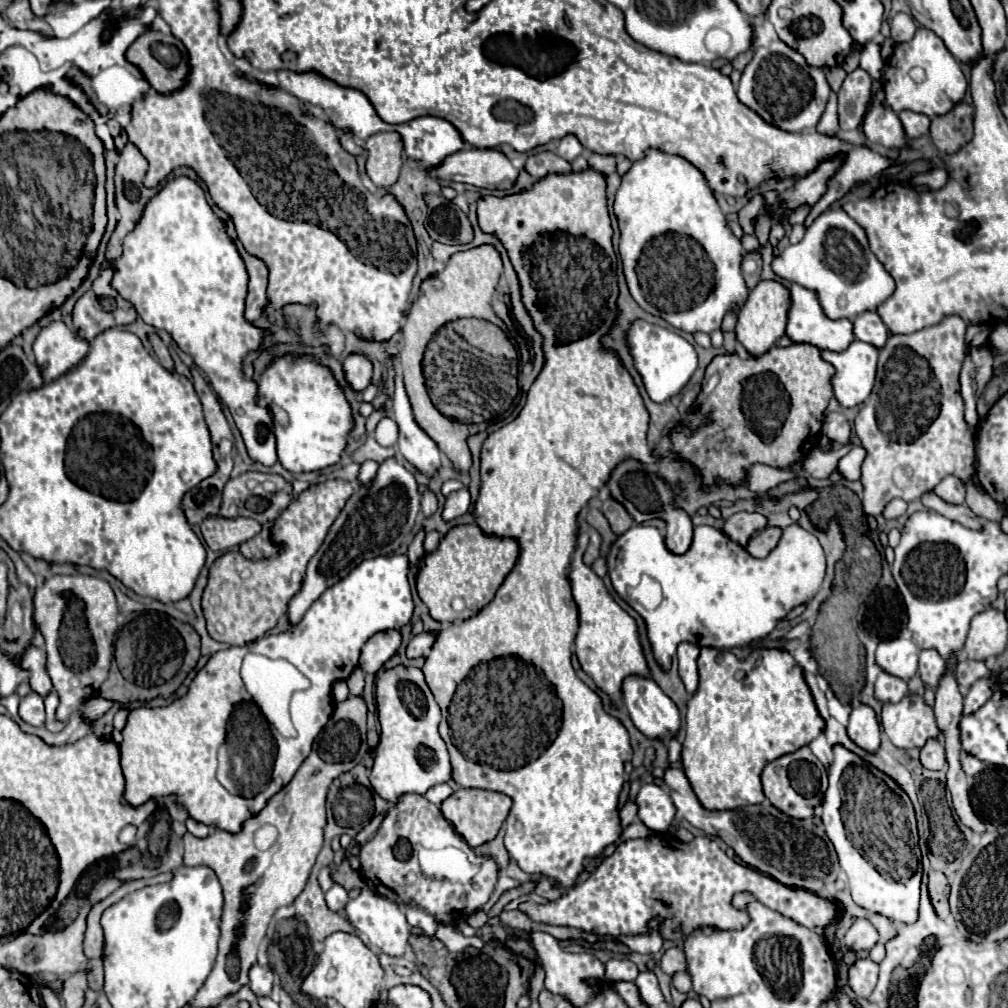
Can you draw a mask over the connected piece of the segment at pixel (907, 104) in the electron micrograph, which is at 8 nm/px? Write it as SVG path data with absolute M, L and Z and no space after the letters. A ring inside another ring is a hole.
M920 27L916 31L916 35L912 37L912 41L898 43L894 47L894 53L882 75L882 87L886 93L886 105L892 111L900 113L904 109L910 109L914 113L924 113L928 117L936 117L936 115L948 113L958 101L962 101L968 83L966 83L966 77L964 77L958 61L946 49L944 41L938 35L934 35L934 31ZM914 67L924 69L926 79L922 83L916 83L910 77L910 71Z

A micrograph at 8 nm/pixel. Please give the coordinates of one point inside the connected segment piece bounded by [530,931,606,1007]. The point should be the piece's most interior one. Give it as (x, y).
(575, 977)

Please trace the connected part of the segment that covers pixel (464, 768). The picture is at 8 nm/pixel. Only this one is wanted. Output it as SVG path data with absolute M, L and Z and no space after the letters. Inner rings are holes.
M584 169L580 173L564 173L564 175L548 175L544 179L540 179L530 191L524 191L524 193L518 193L518 195L508 195L508 197L494 197L494 195L488 195L488 197L482 197L478 199L478 209L476 209L476 215L478 215L478 225L484 233L498 233L498 239L504 243L504 247L508 249L508 255L512 259L512 265L518 273L518 279L520 279L520 285L522 285L522 299L524 299L524 305L526 309L530 311L532 319L534 319L534 325L536 329L544 335L544 355L546 355L546 365L542 369L542 373L538 375L538 379L534 381L534 385L530 387L528 391L528 401L524 405L524 409L520 411L520 415L504 425L502 429L498 429L496 433L492 433L484 445L482 445L482 453L480 453L480 495L476 499L476 505L474 505L474 519L476 519L476 525L486 533L486 535L494 535L494 537L500 537L500 539L516 539L518 545L520 545L520 555L518 555L518 561L514 565L514 569L508 573L508 577L504 579L504 583L500 585L500 589L496 591L496 597L474 617L462 621L460 625L452 625L448 629L442 629L438 633L438 639L430 651L430 655L426 657L426 663L422 667L424 675L426 675L426 683L428 687L432 689L434 693L434 699L436 703L440 705L442 709L442 723L440 723L440 735L442 739L446 741L448 745L448 751L450 751L450 761L452 761L452 779L460 785L460 787L476 787L476 789L488 789L488 791L498 791L498 793L504 793L508 795L514 805L508 813L508 819L506 819L506 849L510 853L510 857L520 865L522 871L526 873L544 873L548 877L554 877L558 881L560 887L572 887L574 885L574 879L582 873L584 869L584 861L588 861L590 857L598 857L606 845L614 843L620 833L622 833L622 827L620 827L620 819L618 819L618 795L622 791L622 785L624 785L624 761L630 761L632 759L632 747L630 747L630 741L628 741L628 731L626 727L612 715L608 715L602 707L602 699L586 685L582 683L578 677L576 677L576 671L570 663L570 657L572 657L572 643L574 643L574 637L576 637L576 631L578 631L578 607L572 599L572 587L570 587L570 579L568 579L568 571L570 571L570 561L572 561L572 553L574 553L574 547L576 547L576 533L578 533L578 513L582 511L582 507L586 507L590 503L592 497L598 495L600 491L600 485L604 487L606 479L610 477L610 471L614 469L614 465L618 465L620 461L632 457L632 459L640 459L642 463L658 463L660 457L656 457L652 453L652 449L648 447L647 443L647 430L649 425L649 414L644 407L644 401L638 393L638 387L634 385L632 377L628 375L628 371L622 367L620 359L608 351L604 351L600 347L600 337L610 329L614 317L616 317L616 297L618 297L618 283L616 283L616 255L614 255L614 249L612 249L612 227L610 227L610 215L608 215L608 207L606 207L606 179L604 175L600 175L598 171L594 169ZM584 237L584 245L586 249L580 249L578 247L578 241ZM586 253L586 259L578 259L578 255ZM502 655L512 655L512 657L520 657L520 659L526 659L530 663L534 663L536 667L540 667L544 671L544 677L548 679L548 683L554 687L554 695L552 701L554 701L554 707L558 711L558 705L560 703L560 711L558 711L558 725L500 725L500 729L492 729L490 737L488 737L488 747L486 749L486 757L490 757L490 765L480 765L480 763L474 763L474 761L468 761L462 757L462 753L456 749L454 745L454 737L450 733L450 727L448 731L444 731L444 723L446 723L446 717L448 717L448 705L450 705L450 699L458 687L458 683L472 671L474 665L482 663L482 661L490 661L490 659L496 659L496 657L502 657Z

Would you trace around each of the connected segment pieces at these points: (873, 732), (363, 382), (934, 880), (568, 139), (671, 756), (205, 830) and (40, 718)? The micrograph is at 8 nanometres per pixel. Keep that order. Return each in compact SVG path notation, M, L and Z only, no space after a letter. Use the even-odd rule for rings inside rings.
M858 703L848 719L848 737L864 747L866 751L878 751L880 745L880 723L872 707Z
M348 355L344 361L344 375L346 375L346 383L350 385L350 389L354 393L364 391L370 385L372 379L372 363L368 357L364 355Z
M930 871L928 875L928 889L930 889L930 899L932 899L932 905L938 913L940 919L946 919L950 915L950 909L948 909L948 895L950 895L950 885L948 885L948 879L944 873L938 873L938 871Z
M566 135L564 139L560 139L558 145L558 155L566 161L574 161L578 155L584 153L584 147L580 145L580 141L574 135Z
M672 738L667 742L669 764L677 762L681 757L682 744L677 738Z
M188 819L188 821L186 821L186 829L188 829L194 837L200 837L200 839L204 839L204 837L210 835L210 827L206 827L206 825L202 825L202 823L194 821L194 819Z
M30 692L20 701L20 717L36 727L44 727L44 701L42 696Z

